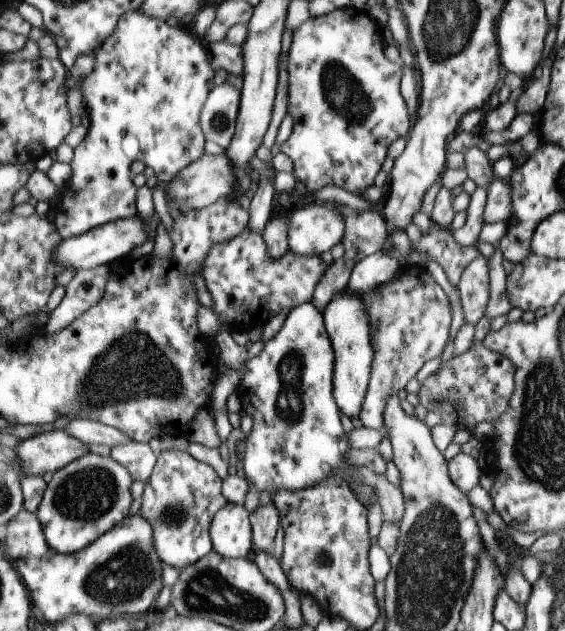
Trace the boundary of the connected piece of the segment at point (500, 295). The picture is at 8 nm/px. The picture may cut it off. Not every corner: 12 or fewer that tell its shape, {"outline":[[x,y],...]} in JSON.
{"outline":[[494,244],[488,267],[488,300],[483,316],[491,322],[512,308],[505,294],[507,276]]}

